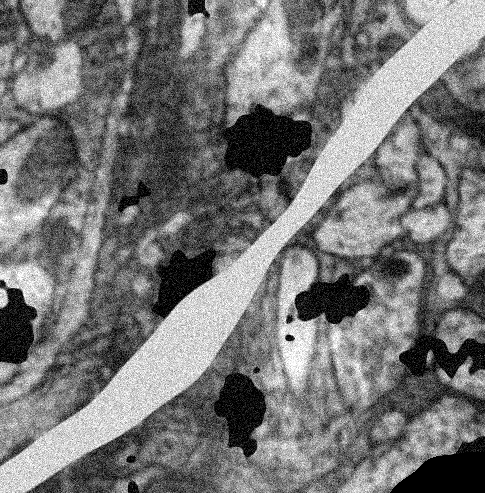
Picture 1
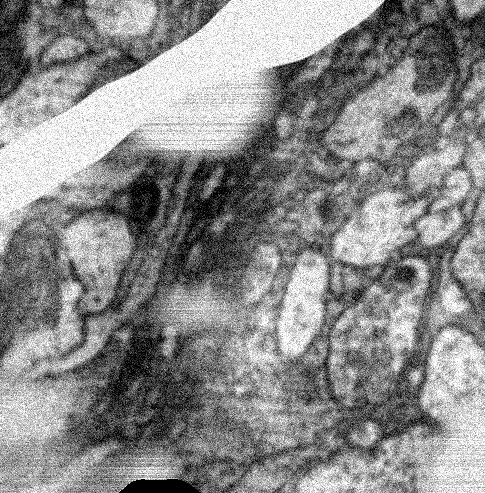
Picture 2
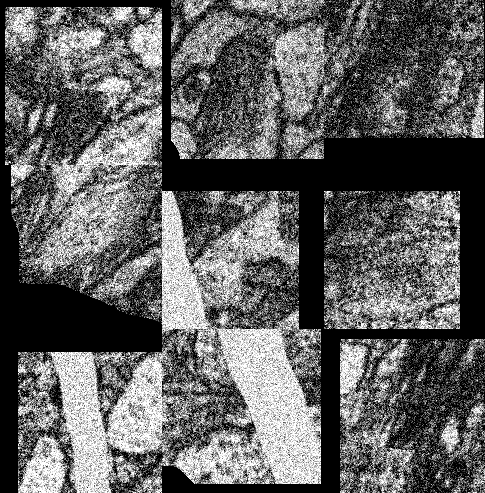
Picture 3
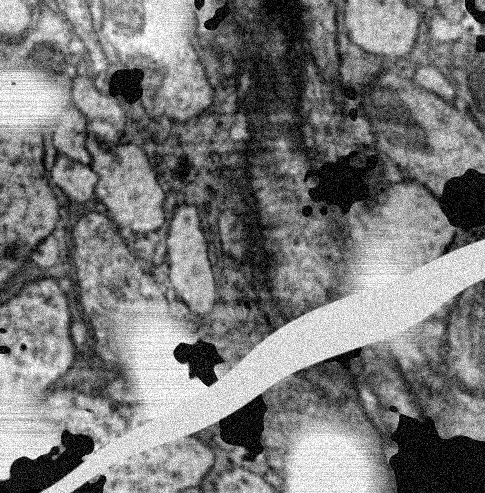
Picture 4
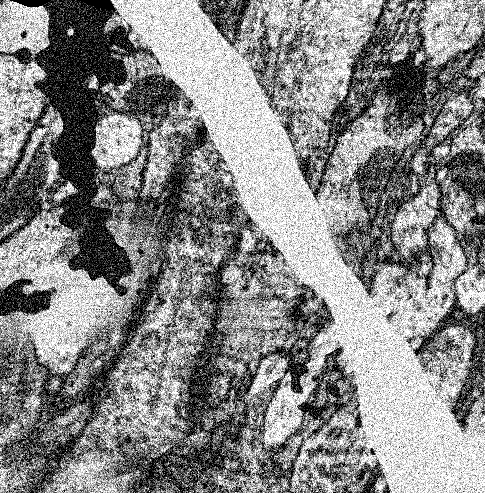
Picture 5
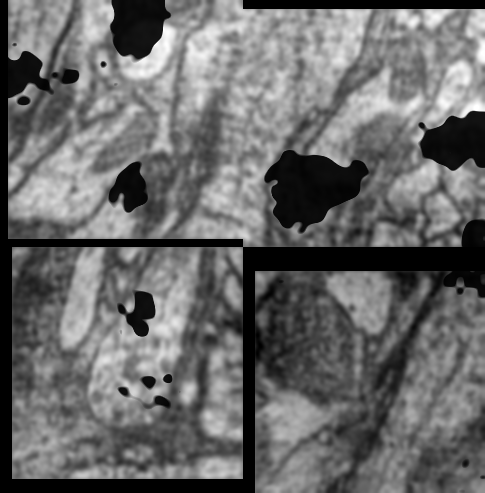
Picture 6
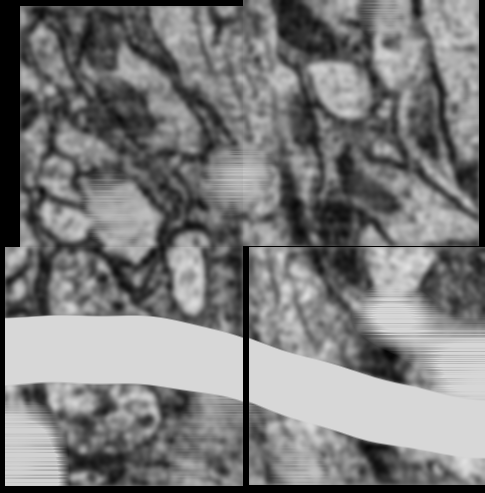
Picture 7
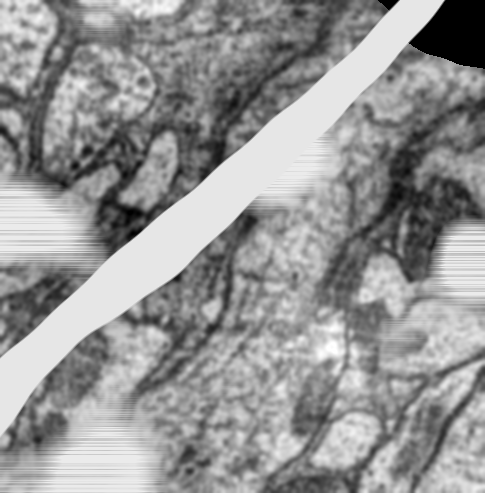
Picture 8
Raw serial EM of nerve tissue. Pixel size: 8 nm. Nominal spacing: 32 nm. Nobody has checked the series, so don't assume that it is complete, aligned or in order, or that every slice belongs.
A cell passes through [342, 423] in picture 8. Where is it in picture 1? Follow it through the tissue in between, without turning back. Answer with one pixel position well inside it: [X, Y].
[52, 81]

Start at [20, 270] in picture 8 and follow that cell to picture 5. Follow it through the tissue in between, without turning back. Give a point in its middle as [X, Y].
[409, 230]

